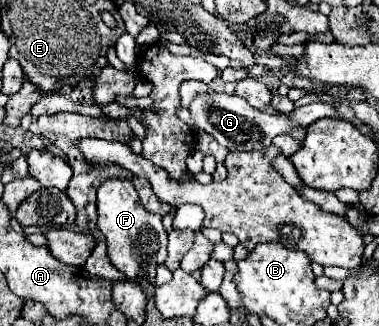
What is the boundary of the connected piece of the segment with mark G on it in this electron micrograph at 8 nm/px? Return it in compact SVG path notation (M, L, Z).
M216 91L208 93L208 105L190 105L190 113L194 115L194 121L196 121L192 129L196 129L196 131L202 129L202 131L210 133L228 151L266 149L266 147L270 147L272 139L280 133L290 133L296 127L308 127L314 121L324 119L324 117L340 117L338 111L332 105L324 103L324 101L304 105L300 109L294 109L288 115L270 115L266 111L254 109L252 105L248 105L248 101L244 101L236 95L216 93Z

